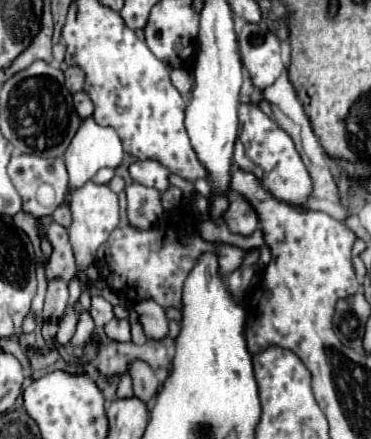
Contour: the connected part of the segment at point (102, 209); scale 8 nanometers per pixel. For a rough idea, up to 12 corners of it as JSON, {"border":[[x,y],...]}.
{"border":[[86,182],[74,192],[68,238],[78,268],[120,222],[118,196]]}

